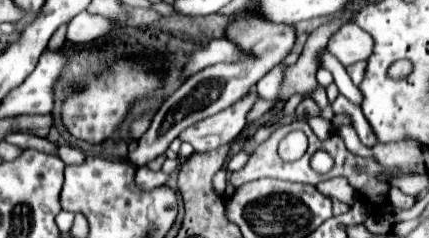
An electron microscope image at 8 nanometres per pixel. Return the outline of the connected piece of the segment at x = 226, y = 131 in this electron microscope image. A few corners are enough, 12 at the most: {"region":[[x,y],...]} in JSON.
{"region":[[251,89],[231,107],[185,129],[199,153],[233,141],[259,99]]}

